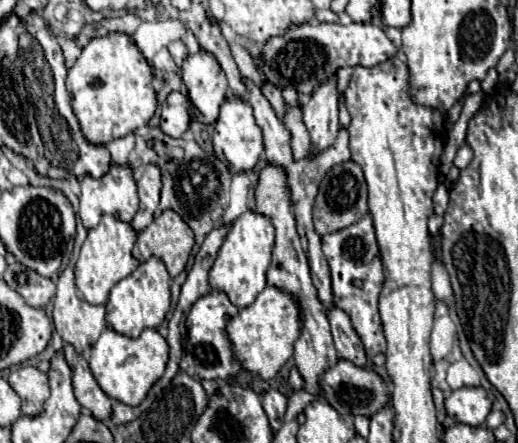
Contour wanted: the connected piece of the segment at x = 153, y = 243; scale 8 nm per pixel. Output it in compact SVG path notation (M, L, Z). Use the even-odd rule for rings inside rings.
M166 209L142 233L138 233L138 255L134 257L138 257L140 263L148 261L150 257L158 257L160 261L164 261L170 277L174 279L186 267L192 245L192 229L180 219L176 211Z

